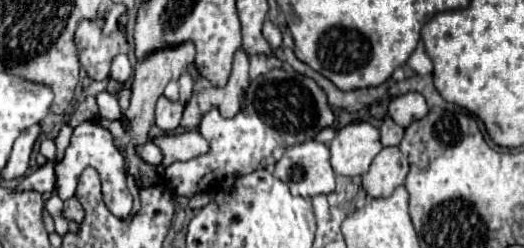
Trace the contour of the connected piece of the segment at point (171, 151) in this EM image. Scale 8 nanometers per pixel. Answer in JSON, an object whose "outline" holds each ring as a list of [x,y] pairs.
{"outline":[[[188,131],[182,135],[160,135],[154,139],[154,143],[164,153],[162,165],[170,165],[174,161],[190,161],[210,151],[210,143],[198,131]]]}

